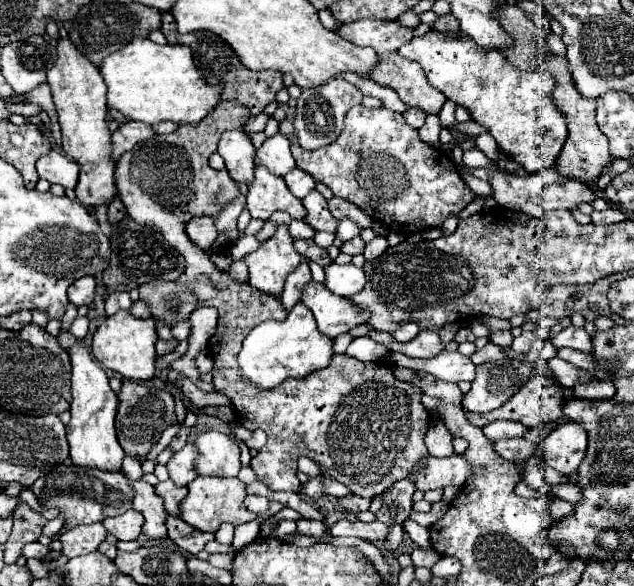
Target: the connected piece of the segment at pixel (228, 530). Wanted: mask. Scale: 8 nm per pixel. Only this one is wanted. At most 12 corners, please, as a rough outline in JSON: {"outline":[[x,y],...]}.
{"outline":[[224,523],[216,531],[218,543],[232,543],[234,525]]}

